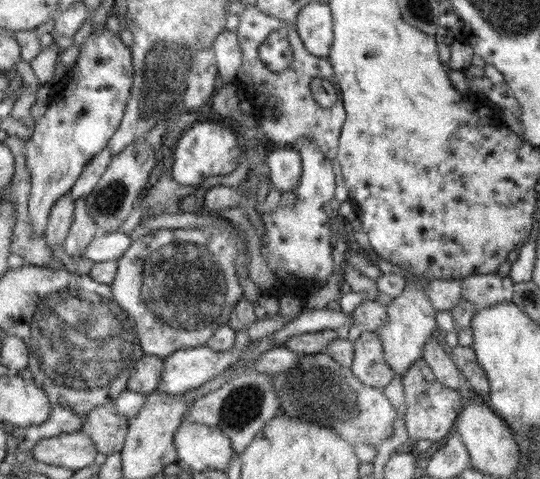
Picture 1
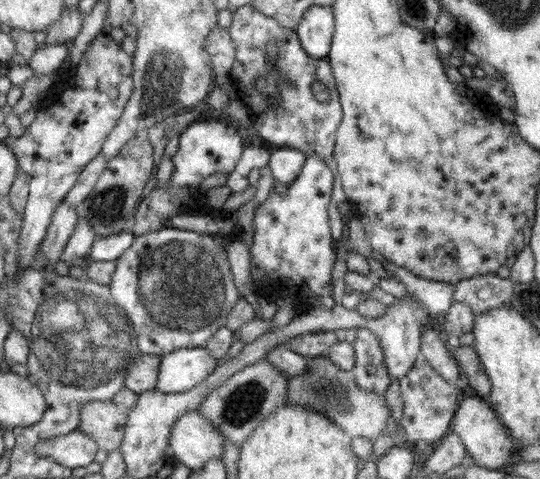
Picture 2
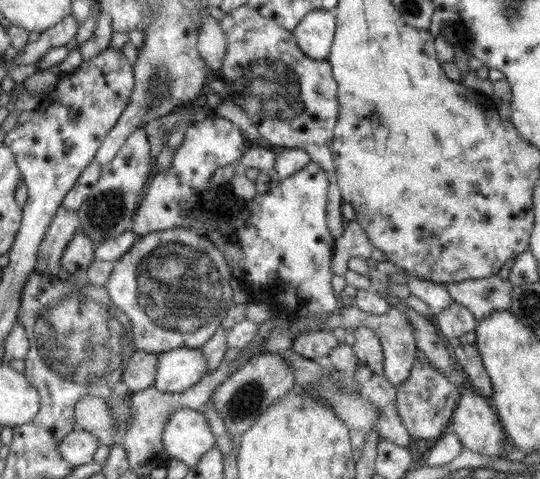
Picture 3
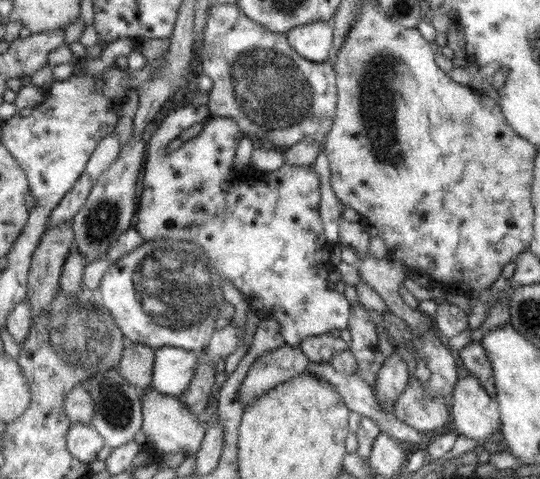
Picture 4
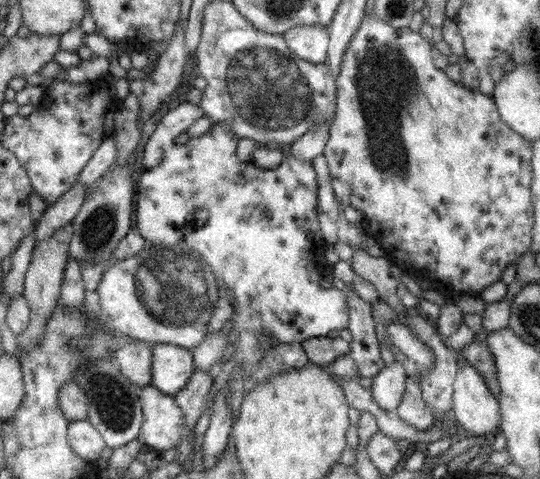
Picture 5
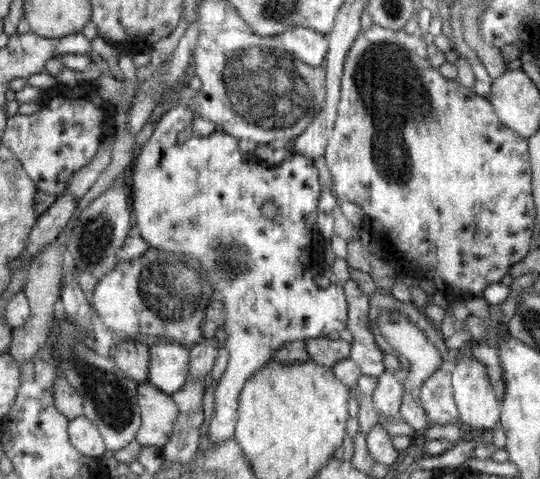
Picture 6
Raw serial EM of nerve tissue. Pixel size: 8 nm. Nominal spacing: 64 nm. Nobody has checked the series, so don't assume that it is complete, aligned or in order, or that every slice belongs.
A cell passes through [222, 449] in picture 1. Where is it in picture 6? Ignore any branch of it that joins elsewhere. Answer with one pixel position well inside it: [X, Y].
[159, 412]

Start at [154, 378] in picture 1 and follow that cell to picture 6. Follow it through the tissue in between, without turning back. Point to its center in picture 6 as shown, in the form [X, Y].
[134, 359]

